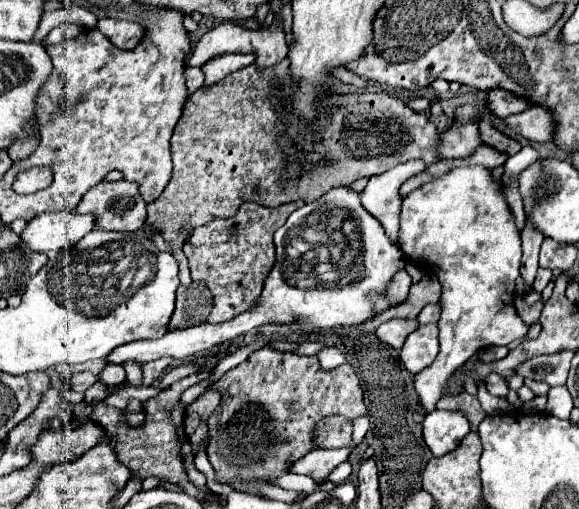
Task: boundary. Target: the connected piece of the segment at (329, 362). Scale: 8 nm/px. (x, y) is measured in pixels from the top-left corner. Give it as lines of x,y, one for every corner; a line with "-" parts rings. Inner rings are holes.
326,347
317,355
321,367
331,370
346,362
345,356
335,347

